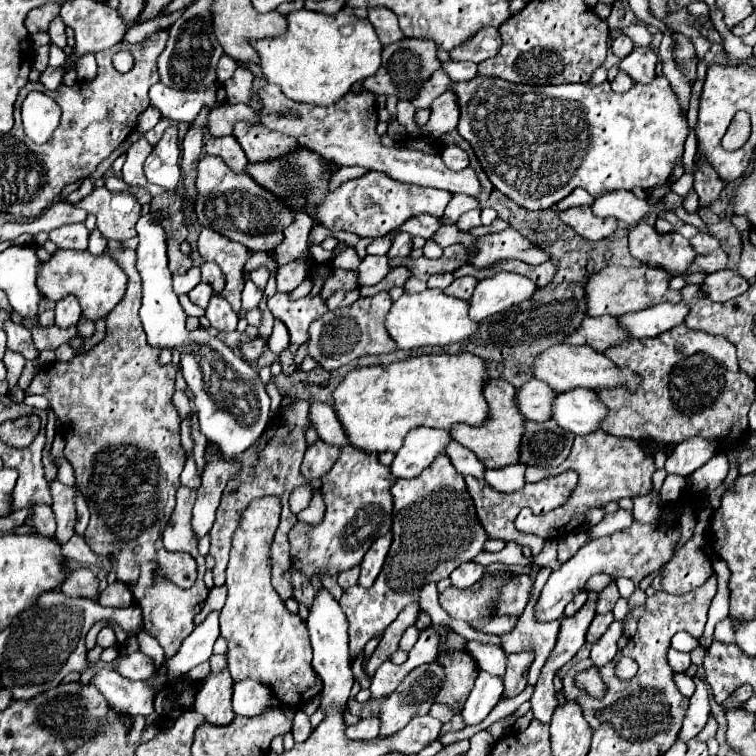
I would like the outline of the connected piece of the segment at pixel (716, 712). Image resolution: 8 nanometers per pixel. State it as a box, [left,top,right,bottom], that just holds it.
[710,697,727,735]

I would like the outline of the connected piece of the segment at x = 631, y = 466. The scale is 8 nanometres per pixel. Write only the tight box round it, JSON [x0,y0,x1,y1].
[515,431,655,539]

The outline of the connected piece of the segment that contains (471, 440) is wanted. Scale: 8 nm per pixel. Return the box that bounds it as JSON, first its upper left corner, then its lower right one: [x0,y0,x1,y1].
[451,379,525,469]

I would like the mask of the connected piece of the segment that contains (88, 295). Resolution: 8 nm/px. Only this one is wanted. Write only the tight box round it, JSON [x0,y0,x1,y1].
[37,249,127,321]

